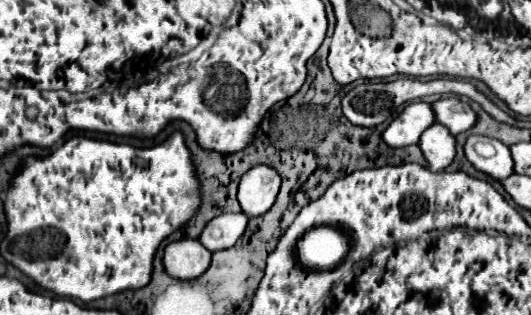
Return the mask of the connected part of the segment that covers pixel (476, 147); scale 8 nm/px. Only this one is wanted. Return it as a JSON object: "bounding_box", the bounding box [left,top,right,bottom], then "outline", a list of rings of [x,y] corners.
{"bounding_box":[466,135,514,181],"outline":[[[470,135],[466,141],[466,159],[482,173],[502,181],[508,175],[514,175],[514,159],[510,149],[492,137]]]}

